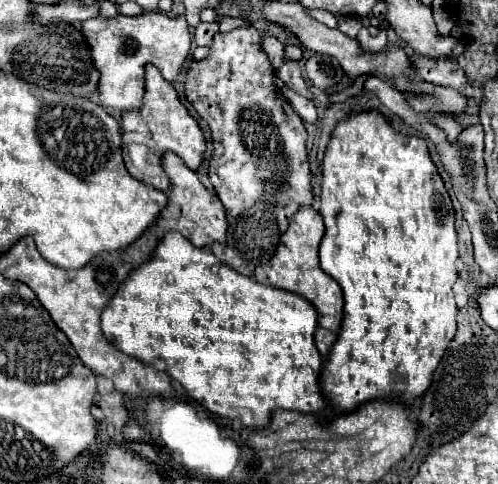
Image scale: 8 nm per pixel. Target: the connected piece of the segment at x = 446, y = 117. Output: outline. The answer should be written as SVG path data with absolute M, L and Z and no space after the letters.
M437 114L433 122L449 136L449 140L455 140L463 130L457 122L457 116L453 116L453 114Z

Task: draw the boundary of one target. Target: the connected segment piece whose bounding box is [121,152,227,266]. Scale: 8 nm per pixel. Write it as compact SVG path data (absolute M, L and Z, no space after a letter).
M165 152L161 164L171 182L171 190L167 192L169 206L165 206L165 210L161 210L161 214L157 216L157 222L153 226L149 226L149 230L145 230L145 234L141 234L141 238L137 238L137 242L133 242L133 246L129 246L129 250L121 250L121 258L125 258L125 262L129 262L131 266L145 262L149 258L149 254L155 250L157 242L169 230L183 234L193 246L201 246L201 248L211 246L213 242L225 242L227 220L225 220L225 208L223 208L221 200L213 192L209 192L199 182L197 174L193 170L189 170L183 164L183 160L177 158L173 152Z

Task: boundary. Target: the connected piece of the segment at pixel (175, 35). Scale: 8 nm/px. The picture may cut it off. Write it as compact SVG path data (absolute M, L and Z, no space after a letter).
M143 12L139 16L121 16L117 14L115 18L89 18L81 24L81 32L85 36L85 42L89 46L91 58L101 72L101 84L97 84L97 100L101 106L113 108L117 112L125 110L137 110L141 106L143 94L145 94L145 80L143 80L143 66L145 64L155 64L161 72L163 78L173 82L175 78L181 76L183 62L189 56L189 46L191 46L191 34L189 26L185 22L185 16L181 18L171 18L169 14L163 12Z

